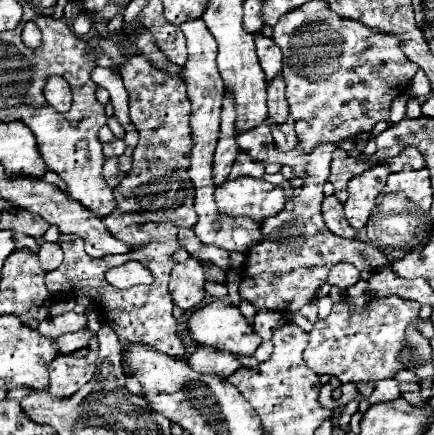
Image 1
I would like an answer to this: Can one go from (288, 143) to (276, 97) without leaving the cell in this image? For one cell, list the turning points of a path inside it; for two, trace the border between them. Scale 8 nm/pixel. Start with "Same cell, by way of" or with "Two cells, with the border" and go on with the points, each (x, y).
Two cells, with the border (269, 122), (283, 124), (287, 120), (287, 117), (289, 115)

